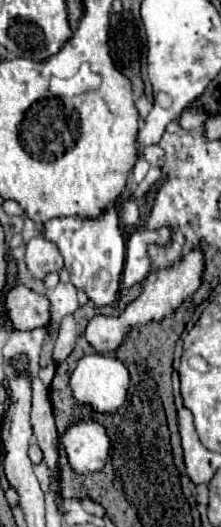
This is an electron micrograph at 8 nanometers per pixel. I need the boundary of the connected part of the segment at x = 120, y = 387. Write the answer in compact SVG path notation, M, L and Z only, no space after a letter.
M88 355L86 361L78 361L76 369L70 375L70 389L74 399L80 405L90 407L90 411L97 414L112 414L126 401L128 395L128 383L130 383L130 375L128 369L124 367L124 363L120 361L104 361L106 357L102 355Z

